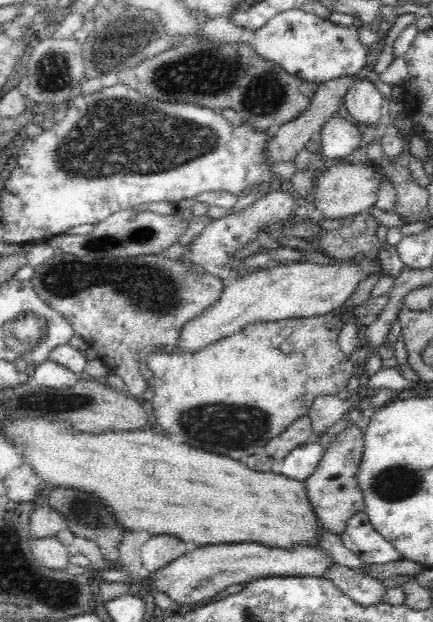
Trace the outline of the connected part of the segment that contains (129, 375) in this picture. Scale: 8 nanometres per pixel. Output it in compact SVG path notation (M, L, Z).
M62 253L35 266L34 275L29 281L38 297L67 319L74 333L84 338L97 352L98 358L105 363L110 374L119 375L123 379L124 392L132 397L144 394L150 386L144 368L148 350L155 346L175 346L184 326L210 309L219 300L225 287L219 276L205 270L187 270L181 260L167 258L164 254L88 260Z

